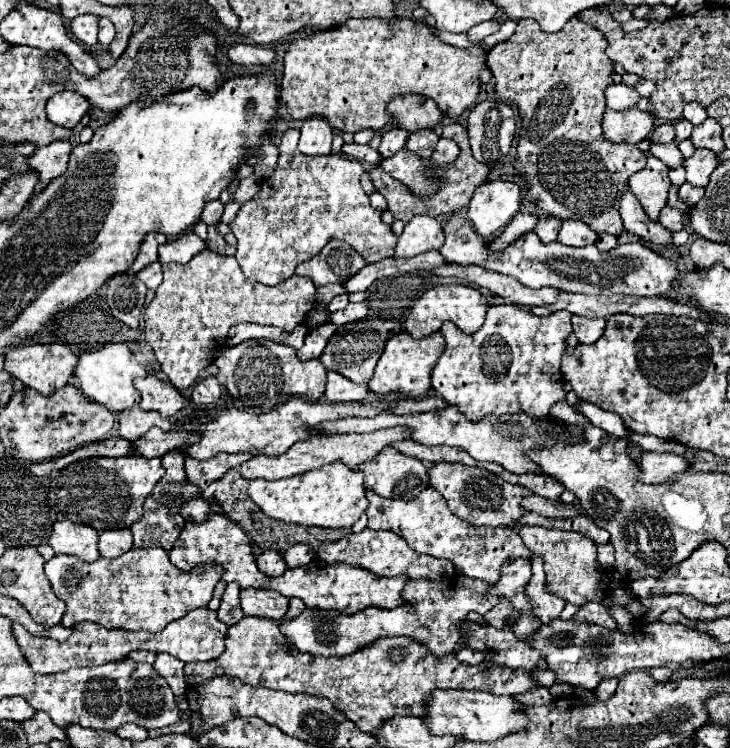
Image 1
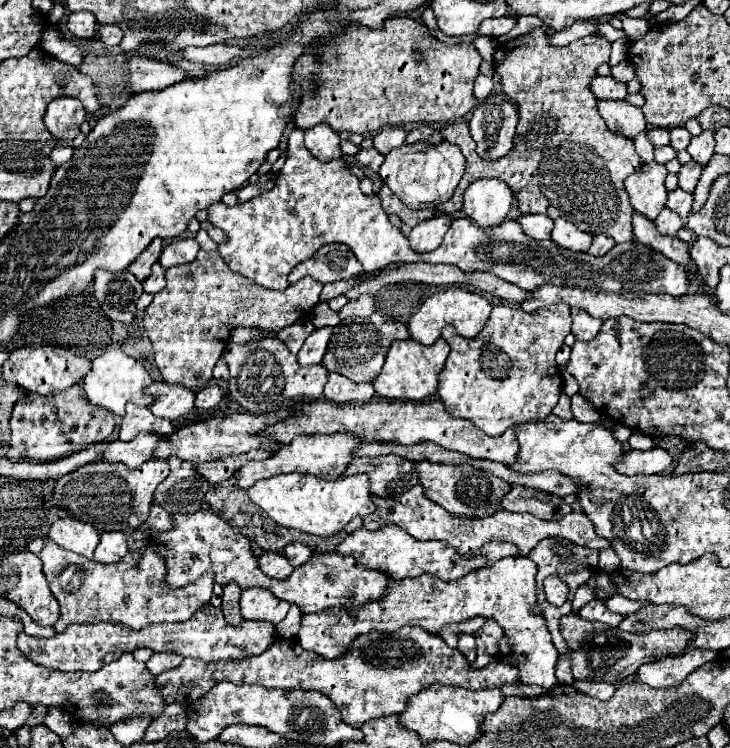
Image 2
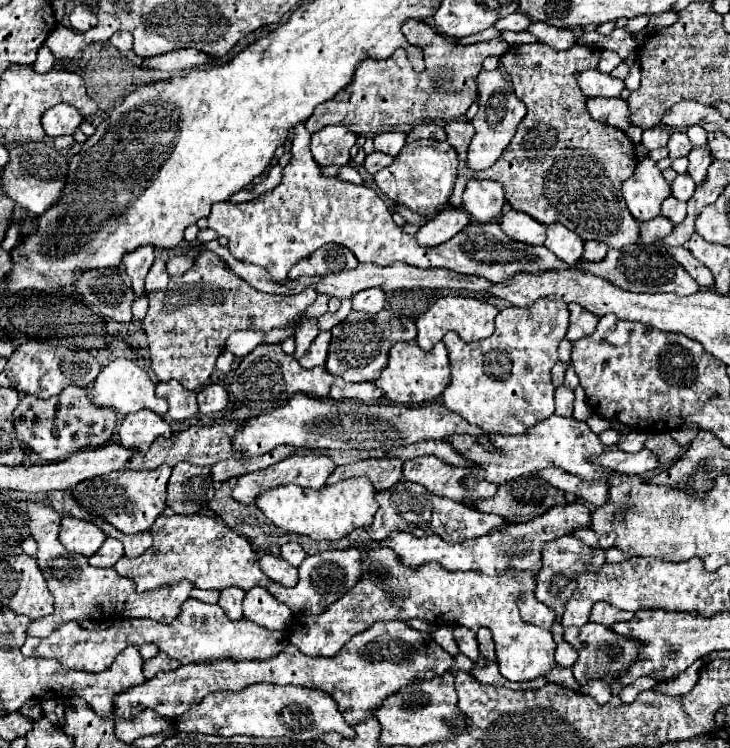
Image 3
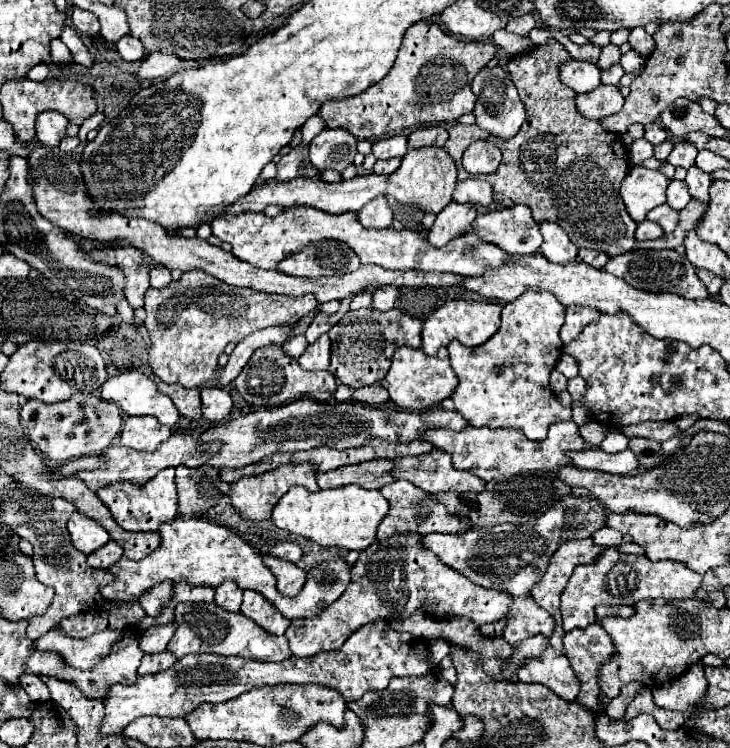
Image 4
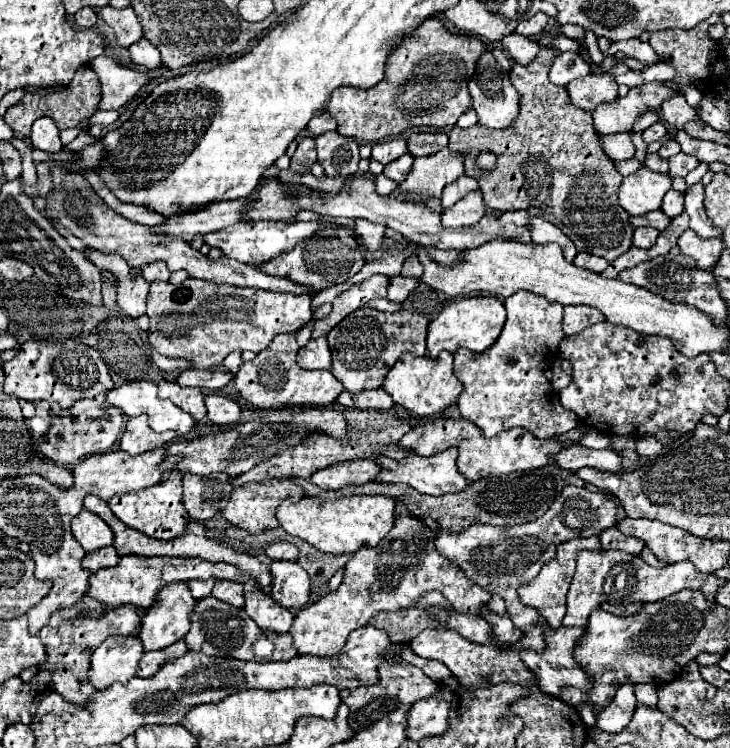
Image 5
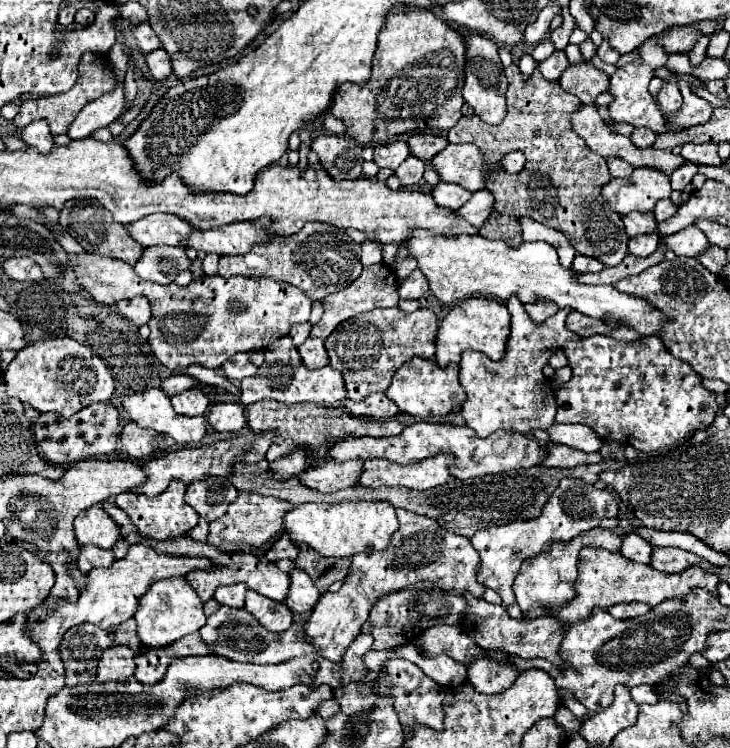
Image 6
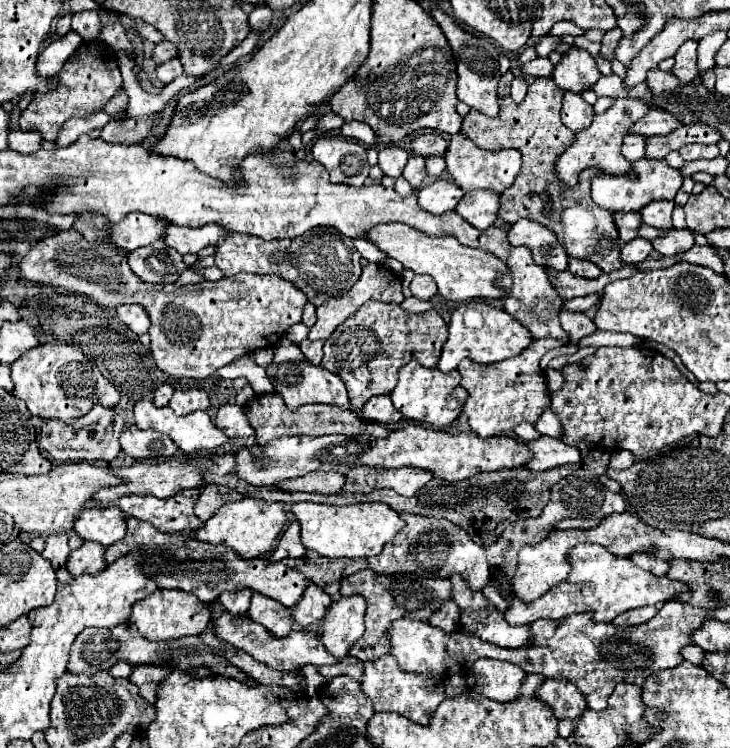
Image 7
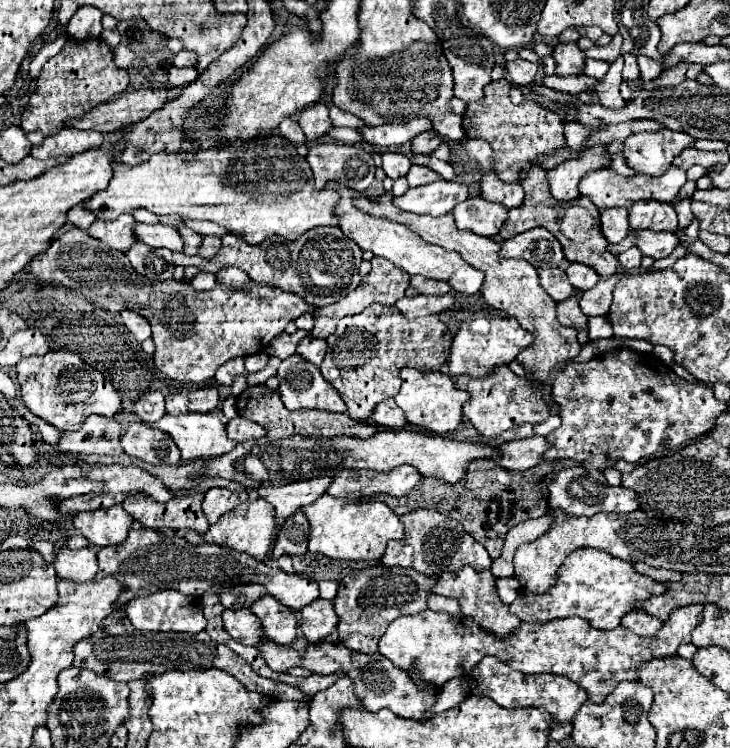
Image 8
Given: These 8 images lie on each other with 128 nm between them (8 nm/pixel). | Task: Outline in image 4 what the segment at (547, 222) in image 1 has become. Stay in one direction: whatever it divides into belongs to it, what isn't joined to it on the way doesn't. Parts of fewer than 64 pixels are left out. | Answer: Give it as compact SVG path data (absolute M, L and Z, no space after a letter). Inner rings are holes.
M510 206L478 214L470 230L476 232L480 240L514 254L538 252L542 244L538 224L534 222L528 206Z

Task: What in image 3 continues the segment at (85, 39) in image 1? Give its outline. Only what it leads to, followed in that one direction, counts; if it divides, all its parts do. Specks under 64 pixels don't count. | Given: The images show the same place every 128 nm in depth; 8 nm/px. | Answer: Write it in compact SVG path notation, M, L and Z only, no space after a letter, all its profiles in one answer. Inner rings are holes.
M78 4L70 12L68 18L70 18L70 24L72 24L72 28L76 32L86 32L86 30L90 30L90 28L94 28L98 24L98 18L96 18L94 10L88 8L88 6L84 6L84 4Z

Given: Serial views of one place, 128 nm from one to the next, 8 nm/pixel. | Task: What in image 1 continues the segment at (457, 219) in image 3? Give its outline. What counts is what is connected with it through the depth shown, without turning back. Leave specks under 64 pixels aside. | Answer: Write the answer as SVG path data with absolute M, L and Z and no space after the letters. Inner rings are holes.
M414 216L398 238L396 258L414 258L428 250L440 250L442 244L442 224L430 216Z

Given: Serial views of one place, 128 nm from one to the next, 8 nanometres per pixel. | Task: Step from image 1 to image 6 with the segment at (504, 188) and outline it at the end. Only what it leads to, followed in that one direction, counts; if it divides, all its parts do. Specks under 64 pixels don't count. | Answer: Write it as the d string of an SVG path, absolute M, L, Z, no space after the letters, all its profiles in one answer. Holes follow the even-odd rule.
M438 182L436 188L432 190L434 202L442 208L450 208L450 210L458 210L462 204L466 204L466 200L472 196L472 192L464 190L462 186L456 184L446 184L446 182Z

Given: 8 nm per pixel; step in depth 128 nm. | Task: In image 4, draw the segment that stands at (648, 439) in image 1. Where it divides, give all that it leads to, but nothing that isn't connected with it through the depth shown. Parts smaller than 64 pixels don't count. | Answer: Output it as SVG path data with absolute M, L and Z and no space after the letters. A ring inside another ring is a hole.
M608 430L606 438L602 440L600 448L604 452L622 452L628 448L628 436L624 436L622 432L614 432L614 430Z

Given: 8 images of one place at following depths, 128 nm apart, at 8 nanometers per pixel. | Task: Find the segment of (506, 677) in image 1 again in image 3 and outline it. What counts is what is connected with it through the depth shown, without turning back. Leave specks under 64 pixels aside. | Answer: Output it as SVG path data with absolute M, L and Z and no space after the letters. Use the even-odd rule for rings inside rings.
M380 622L380 624L370 626L366 632L360 632L358 636L354 636L346 646L342 646L342 650L336 656L330 656L330 658L302 656L302 652L298 648L288 644L278 656L274 656L270 660L250 660L250 662L216 660L216 662L186 664L186 666L180 666L176 672L158 672L154 678L146 680L144 684L128 688L126 692L118 694L114 700L114 714L116 714L116 718L134 718L138 712L150 708L150 710L158 712L160 716L172 720L172 718L182 716L186 710L190 710L192 704L198 704L204 696L208 696L212 692L242 690L252 684L272 682L272 684L308 686L308 688L318 688L318 690L328 692L338 702L340 712L346 718L346 722L354 726L356 722L372 716L384 698L392 696L394 692L398 692L400 688L416 682L416 680L422 682L422 680L430 680L434 676L446 674L450 670L452 662L454 662L454 658L448 652L444 652L428 632L416 632L410 626L406 626L406 622Z

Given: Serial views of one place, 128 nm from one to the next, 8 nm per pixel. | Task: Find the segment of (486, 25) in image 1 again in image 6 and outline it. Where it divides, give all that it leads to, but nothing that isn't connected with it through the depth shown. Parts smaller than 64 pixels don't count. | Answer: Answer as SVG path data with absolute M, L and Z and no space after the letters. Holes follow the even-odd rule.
M550 2L550 4L538 14L538 20L526 28L524 40L526 40L528 44L538 44L540 40L544 40L548 28L550 28L552 18L558 16L558 14L562 14L562 6L560 6L558 2Z

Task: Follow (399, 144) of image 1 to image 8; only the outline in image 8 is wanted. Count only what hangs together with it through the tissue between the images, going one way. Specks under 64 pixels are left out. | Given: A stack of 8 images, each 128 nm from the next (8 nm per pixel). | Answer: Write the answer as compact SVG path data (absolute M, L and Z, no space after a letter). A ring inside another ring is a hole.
M392 152L382 154L382 170L392 180L398 180L398 178L406 176L410 166L412 166L412 162L404 154L392 154Z

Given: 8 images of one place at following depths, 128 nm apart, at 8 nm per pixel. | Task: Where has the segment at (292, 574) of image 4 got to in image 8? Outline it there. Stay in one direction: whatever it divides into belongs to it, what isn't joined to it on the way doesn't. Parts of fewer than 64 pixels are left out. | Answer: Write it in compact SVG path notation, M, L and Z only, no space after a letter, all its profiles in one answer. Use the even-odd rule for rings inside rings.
M314 600L314 604L304 606L300 610L302 614L302 632L310 644L324 642L338 626L338 616L334 612L334 606L330 600Z

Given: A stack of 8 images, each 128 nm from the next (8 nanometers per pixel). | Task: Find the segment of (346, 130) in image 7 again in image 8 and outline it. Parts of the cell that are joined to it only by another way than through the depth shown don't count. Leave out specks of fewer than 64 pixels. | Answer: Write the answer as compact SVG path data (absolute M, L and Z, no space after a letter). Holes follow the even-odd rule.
M410 120L404 124L390 124L390 126L376 126L376 128L364 126L360 128L360 134L370 144L392 146L392 144L404 144L424 130L430 130L430 120Z

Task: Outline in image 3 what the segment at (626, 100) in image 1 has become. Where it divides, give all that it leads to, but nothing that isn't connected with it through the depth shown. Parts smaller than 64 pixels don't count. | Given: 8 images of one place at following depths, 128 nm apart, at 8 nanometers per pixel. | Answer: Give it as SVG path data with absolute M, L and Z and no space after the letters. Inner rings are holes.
M588 68L578 74L578 86L588 96L620 96L624 90L624 80L612 78L610 74L602 74L596 68Z

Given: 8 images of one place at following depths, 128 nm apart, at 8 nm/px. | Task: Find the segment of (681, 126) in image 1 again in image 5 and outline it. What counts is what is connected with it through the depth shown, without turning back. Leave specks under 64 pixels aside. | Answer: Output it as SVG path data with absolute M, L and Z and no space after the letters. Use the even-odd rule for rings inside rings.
M680 152L680 154L676 154L676 156L670 158L670 172L668 172L668 174L670 174L670 178L676 178L676 176L684 178L684 176L686 176L688 172L692 172L696 166L698 166L698 160L696 160L694 156Z

